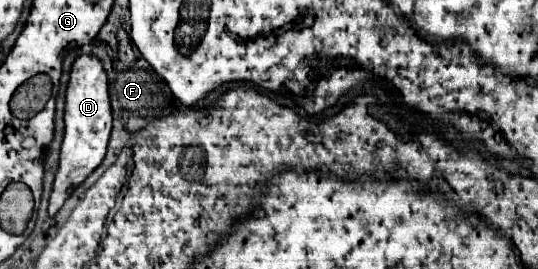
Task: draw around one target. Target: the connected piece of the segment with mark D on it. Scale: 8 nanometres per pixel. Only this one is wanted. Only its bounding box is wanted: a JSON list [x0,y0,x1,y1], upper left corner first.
[48,55,112,215]

